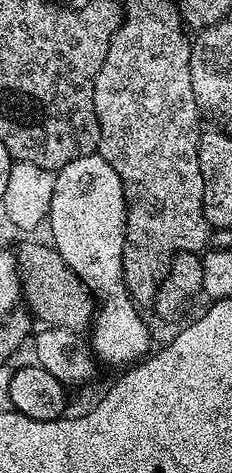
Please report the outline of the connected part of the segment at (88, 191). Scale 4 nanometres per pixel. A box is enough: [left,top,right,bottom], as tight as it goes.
[46,154,153,366]

